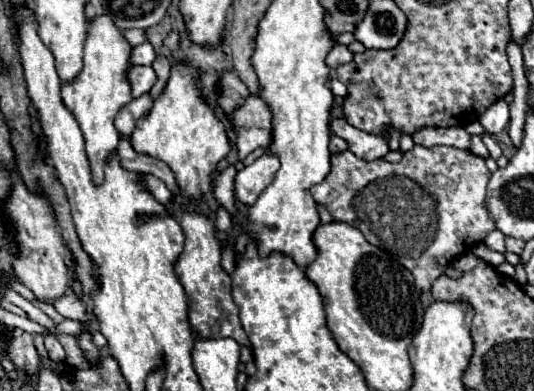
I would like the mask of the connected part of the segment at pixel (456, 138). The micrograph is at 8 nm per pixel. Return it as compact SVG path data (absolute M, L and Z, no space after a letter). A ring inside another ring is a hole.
M430 127L430 129L418 129L418 133L412 135L416 145L432 147L432 145L450 145L458 149L470 147L470 135L462 127Z

